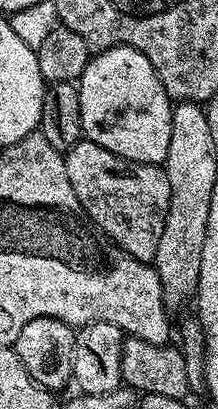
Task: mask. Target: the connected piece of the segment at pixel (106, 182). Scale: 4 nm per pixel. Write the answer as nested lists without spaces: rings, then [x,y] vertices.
[[[87,140],[67,151],[64,163],[70,188],[74,188],[74,196],[78,196],[92,223],[127,254],[151,263],[170,208],[170,180],[163,165],[131,162]]]

